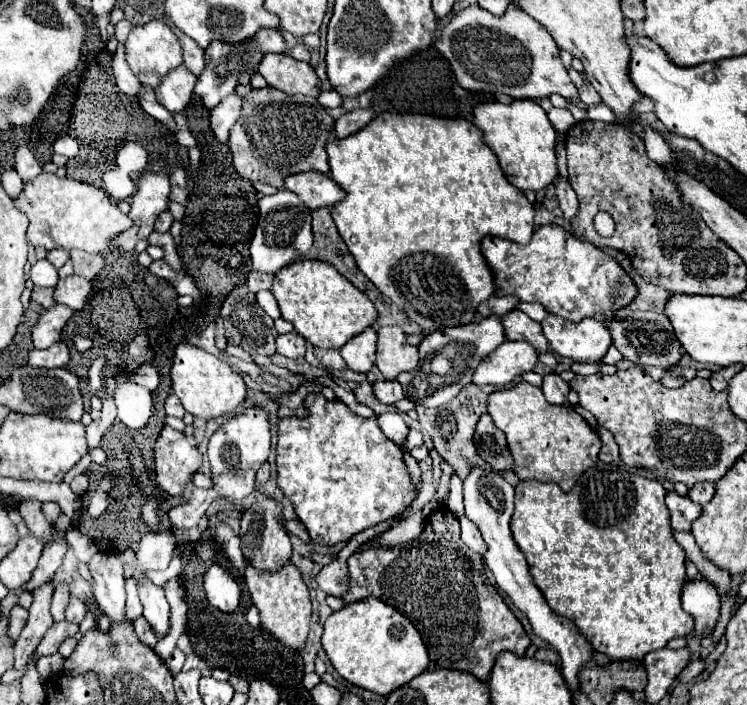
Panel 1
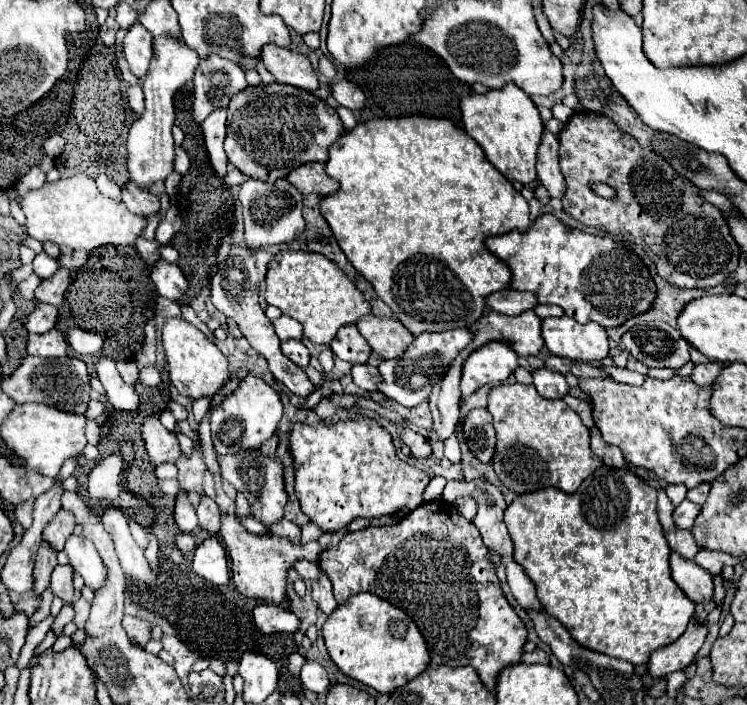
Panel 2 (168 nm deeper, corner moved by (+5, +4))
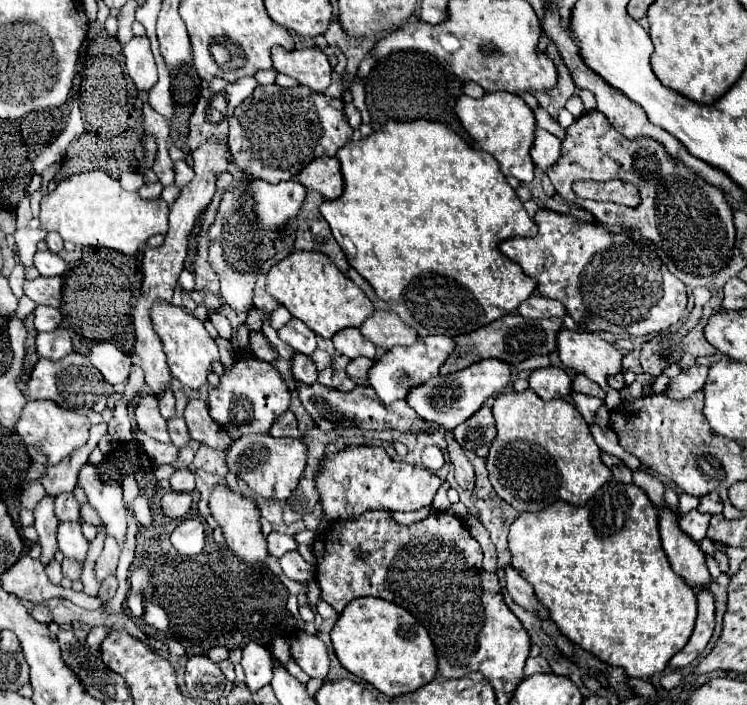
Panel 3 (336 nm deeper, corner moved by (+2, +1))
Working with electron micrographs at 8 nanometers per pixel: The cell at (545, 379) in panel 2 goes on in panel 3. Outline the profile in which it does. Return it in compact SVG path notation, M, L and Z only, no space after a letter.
M544 367L544 369L536 369L530 375L530 389L534 389L536 395L540 395L540 399L544 401L552 401L552 399L566 399L572 393L572 381L566 375L566 371L562 367Z

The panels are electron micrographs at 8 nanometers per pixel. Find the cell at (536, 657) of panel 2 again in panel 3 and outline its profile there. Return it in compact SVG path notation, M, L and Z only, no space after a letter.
M542 655L530 657L530 659L526 661L524 667L524 675L526 675L526 677L530 677L530 675L534 675L534 673L546 673L546 671L550 671L550 667Z

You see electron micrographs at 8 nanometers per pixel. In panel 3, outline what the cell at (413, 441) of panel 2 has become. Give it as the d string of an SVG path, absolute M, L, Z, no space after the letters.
M430 445L430 447L426 447L422 451L422 463L424 463L426 469L436 471L436 469L440 469L444 465L444 455L442 455L442 451L438 447Z

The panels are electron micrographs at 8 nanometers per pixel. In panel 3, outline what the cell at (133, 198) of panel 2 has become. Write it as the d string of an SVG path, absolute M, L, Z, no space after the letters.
M152 183L152 185L142 185L140 189L138 189L138 195L142 197L142 199L146 199L146 201L154 201L154 199L160 199L160 193L162 193L162 185L160 183Z

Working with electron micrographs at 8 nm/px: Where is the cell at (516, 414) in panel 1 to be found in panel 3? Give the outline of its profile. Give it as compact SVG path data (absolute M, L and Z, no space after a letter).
M532 389L510 391L494 399L492 413L498 435L486 457L486 467L498 497L516 511L538 511L554 501L584 505L610 479L612 473L600 461L590 425L570 401L542 401Z

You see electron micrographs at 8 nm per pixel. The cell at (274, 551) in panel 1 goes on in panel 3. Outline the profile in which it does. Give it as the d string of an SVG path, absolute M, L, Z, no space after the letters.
M246 435L230 445L224 453L224 463L230 473L242 477L254 495L274 501L286 501L296 489L306 467L306 447L302 439L274 439L270 435Z

